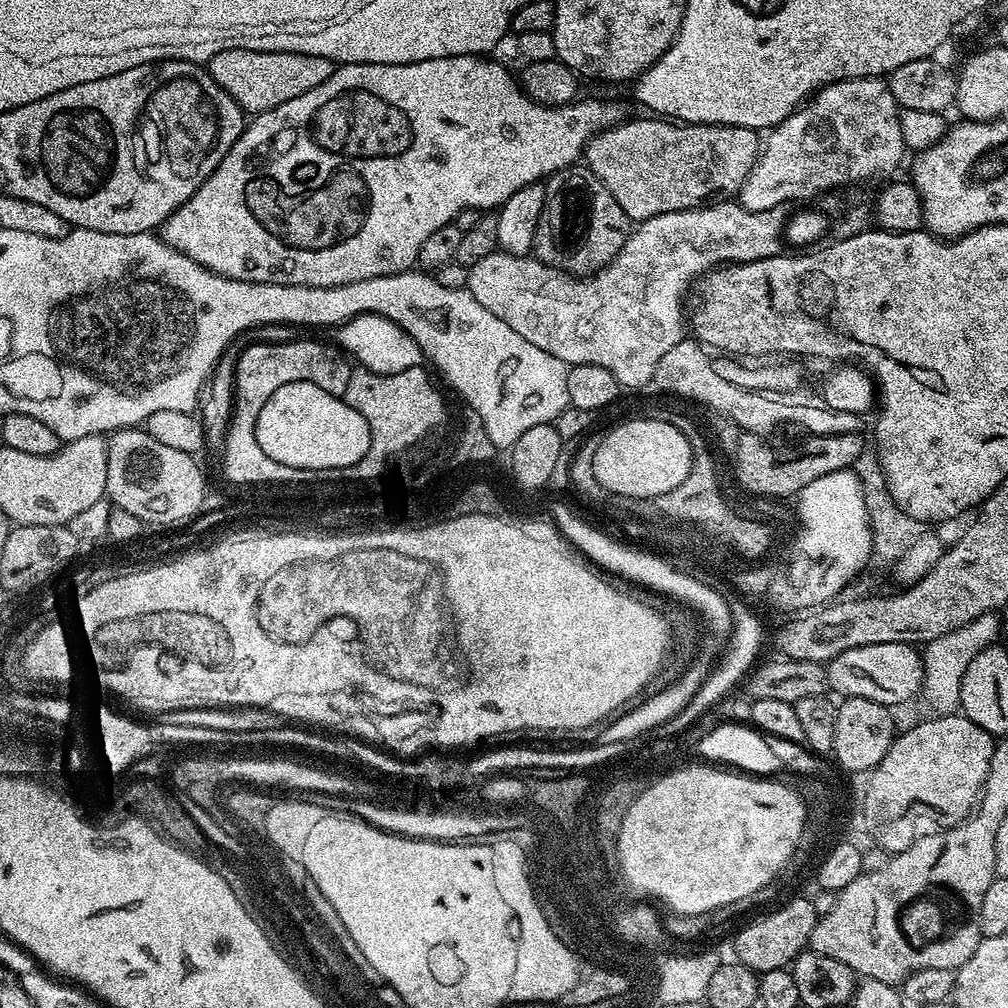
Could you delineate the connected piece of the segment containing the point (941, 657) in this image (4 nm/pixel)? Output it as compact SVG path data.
M981 612L979 616L963 624L953 632L943 632L938 638L923 645L924 657L924 687L922 697L924 704L929 708L929 713L937 716L951 716L960 706L960 687L962 674L966 674L966 666L970 666L970 658L982 649L989 647L992 640L1000 632L1001 617L994 612Z

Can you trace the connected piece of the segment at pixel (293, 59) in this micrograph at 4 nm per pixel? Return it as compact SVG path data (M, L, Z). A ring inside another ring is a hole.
M241 48L219 51L206 62L206 67L211 77L238 102L240 108L251 115L260 115L320 86L336 69L332 60L321 55Z

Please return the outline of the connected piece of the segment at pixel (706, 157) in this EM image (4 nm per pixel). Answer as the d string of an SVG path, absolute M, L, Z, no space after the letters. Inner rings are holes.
M648 118L642 120L629 119L599 132L588 141L584 149L583 159L587 167L600 179L602 186L614 194L618 206L626 210L633 222L641 222L651 218L652 212L666 212L699 209L701 200L714 199L715 202L731 201L739 197L740 187L752 173L756 158L762 151L762 140L757 129L729 127L714 128L669 128L667 122L654 124Z

